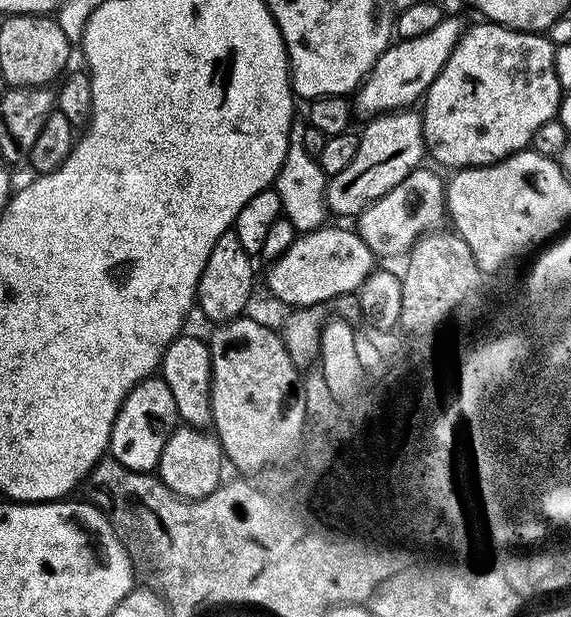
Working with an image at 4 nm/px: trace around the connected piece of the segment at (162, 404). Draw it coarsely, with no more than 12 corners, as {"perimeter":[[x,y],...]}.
{"perimeter":[[150,378],[127,394],[108,455],[153,472],[178,424],[175,399]]}

